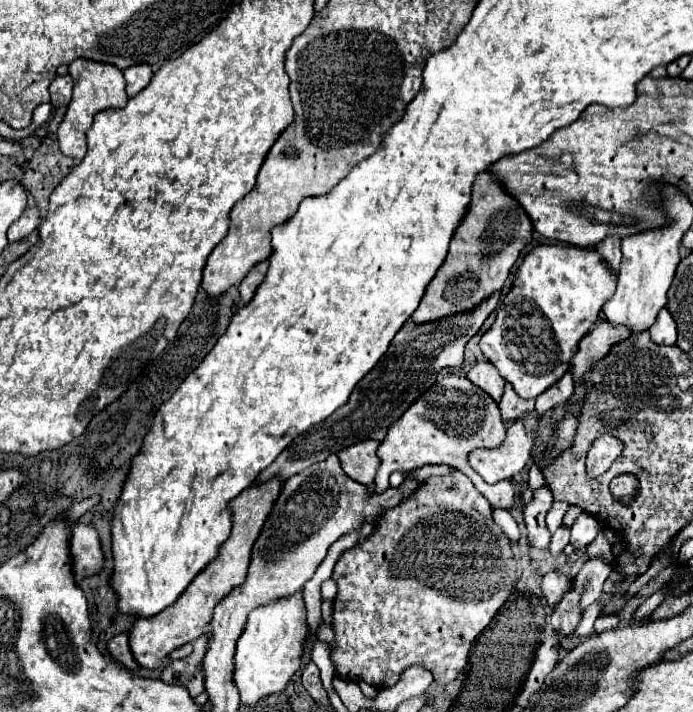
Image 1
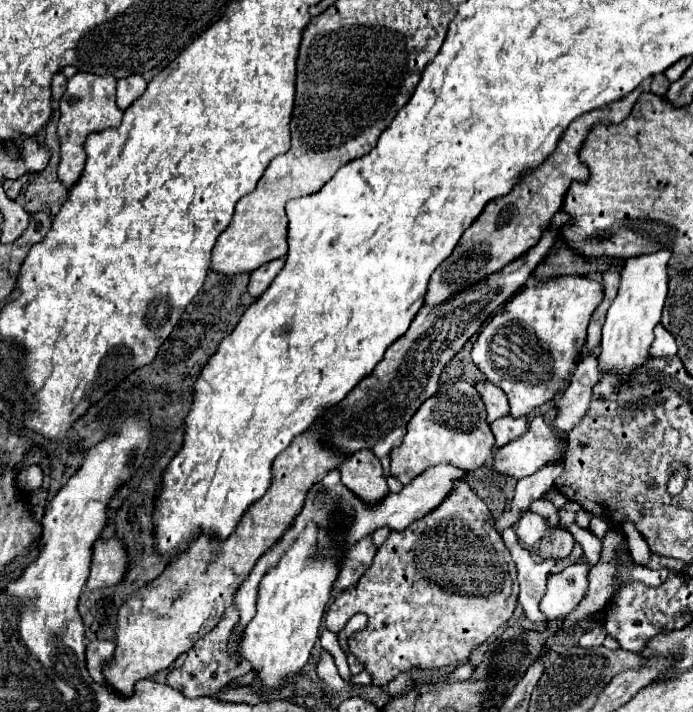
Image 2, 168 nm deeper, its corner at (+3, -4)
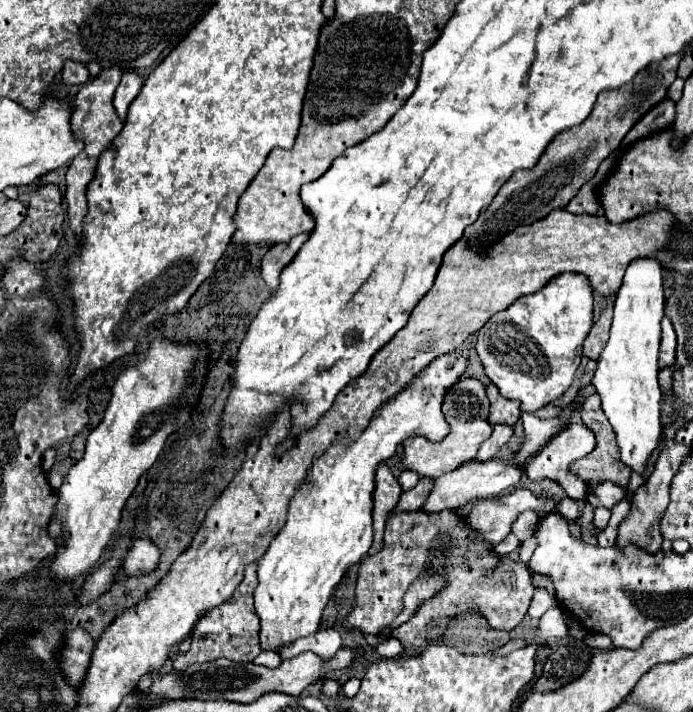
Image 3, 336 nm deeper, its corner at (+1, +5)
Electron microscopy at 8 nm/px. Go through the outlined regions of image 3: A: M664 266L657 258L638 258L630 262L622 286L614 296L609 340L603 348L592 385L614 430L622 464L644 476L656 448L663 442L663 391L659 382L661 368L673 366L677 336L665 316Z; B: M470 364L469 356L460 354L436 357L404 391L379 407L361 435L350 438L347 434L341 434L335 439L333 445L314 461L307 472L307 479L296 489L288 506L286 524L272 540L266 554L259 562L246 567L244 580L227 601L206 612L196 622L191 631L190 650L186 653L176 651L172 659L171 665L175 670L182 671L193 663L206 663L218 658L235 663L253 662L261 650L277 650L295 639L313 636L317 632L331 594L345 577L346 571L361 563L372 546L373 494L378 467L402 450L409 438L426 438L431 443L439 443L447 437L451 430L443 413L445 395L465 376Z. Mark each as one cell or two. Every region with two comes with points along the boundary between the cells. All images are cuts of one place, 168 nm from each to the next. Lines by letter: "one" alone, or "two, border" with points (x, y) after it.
A: two, border (664, 315), (660, 321), (660, 342), (658, 347), (658, 364), (661, 367)
B: two, border (258, 562), (253, 605), (258, 615), (260, 650)

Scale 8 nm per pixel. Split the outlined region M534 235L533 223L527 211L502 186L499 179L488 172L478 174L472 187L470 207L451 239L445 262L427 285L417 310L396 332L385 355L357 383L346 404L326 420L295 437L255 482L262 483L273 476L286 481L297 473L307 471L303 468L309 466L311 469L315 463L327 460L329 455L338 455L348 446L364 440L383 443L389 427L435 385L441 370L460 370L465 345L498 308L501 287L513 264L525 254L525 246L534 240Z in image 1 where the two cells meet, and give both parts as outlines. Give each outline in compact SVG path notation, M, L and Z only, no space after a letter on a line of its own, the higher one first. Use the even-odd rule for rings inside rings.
M488 172L478 174L472 187L471 203L461 226L450 242L445 262L435 273L419 307L412 314L417 324L453 316L475 308L482 300L501 291L523 249L534 240L531 218L516 198Z
M498 291L473 309L422 324L417 324L412 318L407 319L399 332L396 332L379 363L357 383L347 403L335 410L326 420L314 424L295 437L270 467L261 472L255 482L262 483L273 476L279 476L286 481L297 473L303 474L307 471L303 468L309 466L311 469L315 463L327 460L329 455L338 455L338 452L348 446L364 440L378 440L383 443L389 427L397 422L423 393L435 385L441 370L460 370L466 351L465 345L479 332L487 317L498 308L500 297L501 292Z

